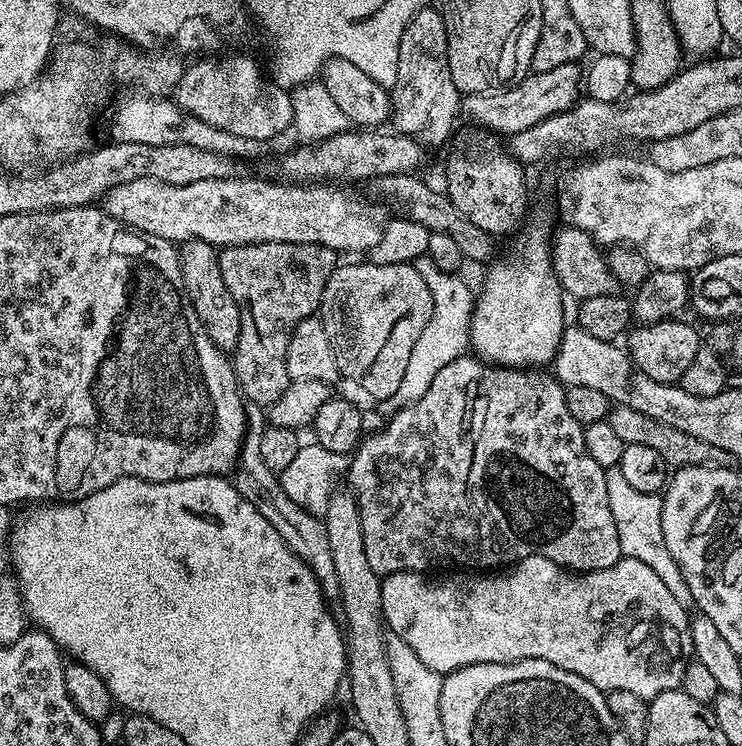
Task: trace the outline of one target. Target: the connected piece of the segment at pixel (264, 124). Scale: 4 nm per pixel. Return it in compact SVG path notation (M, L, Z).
M244 56L241 60L224 60L221 64L211 64L211 59L200 58L197 64L188 64L185 67L182 78L176 83L174 89L174 100L180 108L190 116L196 116L202 122L214 126L218 130L226 130L238 138L250 138L267 142L275 136L280 136L289 131L292 126L292 97L290 92L284 88L279 88L275 82L269 78L251 60Z

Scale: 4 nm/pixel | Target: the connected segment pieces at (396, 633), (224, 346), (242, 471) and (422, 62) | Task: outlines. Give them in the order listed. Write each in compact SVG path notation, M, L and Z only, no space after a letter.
M527 556L524 560L517 560L515 564L511 565L504 571L489 571L487 574L460 574L464 576L448 576L445 580L427 580L429 577L423 572L395 572L389 576L383 577L380 581L380 589L382 590L382 612L384 614L384 622L387 631L393 637L402 642L406 642L414 650L414 654L418 654L418 658L422 658L422 662L426 662L426 666L430 666L430 670L441 674L447 674L458 670L462 666L470 666L471 664L481 664L482 662L502 662L509 664L511 660L545 660L554 666L558 666L562 670L570 670L574 674L578 674L582 678L586 678L586 682L590 682L601 692L607 694L614 690L630 690L630 694L638 694L644 700L649 701L653 696L662 694L666 690L674 690L680 687L682 682L682 674L686 672L686 666L689 660L693 659L694 653L692 651L692 625L690 623L690 612L685 605L678 602L678 598L674 598L674 594L670 594L670 590L666 590L666 585L663 584L662 578L658 578L658 574L654 574L654 570L650 570L650 566L645 566L643 562L637 560L629 560L622 558L618 562L614 562L614 566L606 566L606 570L594 570L593 572L573 572L569 569L562 567L560 564L550 562L550 558L542 558L541 556Z
M185 240L179 245L178 251L184 289L194 306L194 314L198 314L198 322L204 327L204 333L225 354L235 353L240 333L240 311L230 290L226 290L226 278L222 278L217 249L201 240Z
M245 439L244 447L240 450L238 467L234 472L234 483L238 494L242 494L246 502L253 504L258 514L262 514L262 518L266 518L266 522L270 522L270 526L274 526L274 530L282 534L286 546L290 546L290 550L294 550L294 554L298 554L298 558L302 558L302 562L310 566L323 592L325 594L339 593L340 583L334 574L334 557L330 554L330 542L326 542L323 519L319 515L305 512L284 493L279 475L272 472L270 466L266 466L266 462L262 462L259 439Z
M425 6L420 8L406 22L406 30L402 30L402 42L398 46L398 78L390 90L390 120L395 131L401 136L409 136L417 143L425 146L440 144L448 135L453 135L452 127L456 124L456 112L461 111L462 94L454 86L448 61L448 43L446 42L446 22L443 11L439 7Z

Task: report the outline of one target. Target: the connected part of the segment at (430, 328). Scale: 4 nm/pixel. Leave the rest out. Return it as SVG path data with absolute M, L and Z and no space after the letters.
M427 254L419 256L414 262L414 267L418 270L418 274L422 274L422 282L426 282L426 287L430 289L430 298L434 298L434 310L430 314L430 322L426 322L426 330L422 330L418 342L414 342L414 351L410 353L410 363L406 366L406 374L402 374L402 383L398 385L398 390L394 390L394 394L390 394L390 398L382 401L382 408L385 408L385 413L388 414L418 402L418 398L422 398L422 394L426 394L426 390L430 390L430 382L434 382L434 374L438 374L438 370L442 370L442 366L450 366L450 362L465 355L470 348L468 327L472 321L474 288L471 288L463 280L463 275L438 270L438 266L434 266L434 262Z

